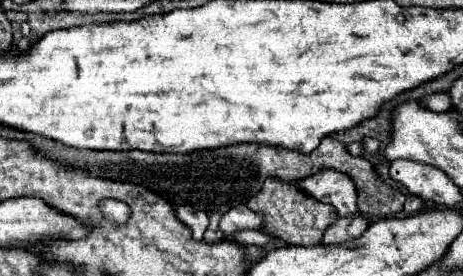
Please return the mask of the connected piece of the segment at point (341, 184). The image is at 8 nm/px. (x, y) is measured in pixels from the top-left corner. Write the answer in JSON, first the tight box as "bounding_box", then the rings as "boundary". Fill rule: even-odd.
{"bounding_box":[299,169,357,217],"boundary":[[[323,169],[321,173],[301,179],[299,187],[307,191],[307,195],[321,199],[323,203],[331,203],[337,209],[339,217],[351,217],[357,211],[355,181],[343,173]]]}

